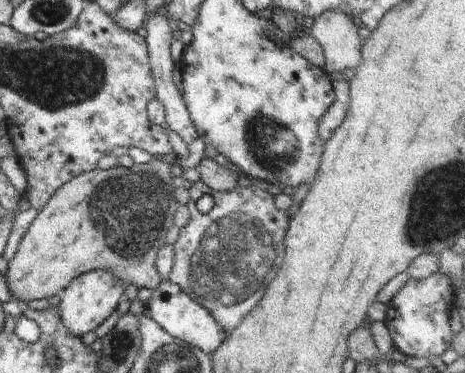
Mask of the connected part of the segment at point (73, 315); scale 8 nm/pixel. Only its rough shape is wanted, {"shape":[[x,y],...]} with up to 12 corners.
{"shape":[[104,270],[73,279],[58,304],[73,336],[96,330],[125,285]]}

